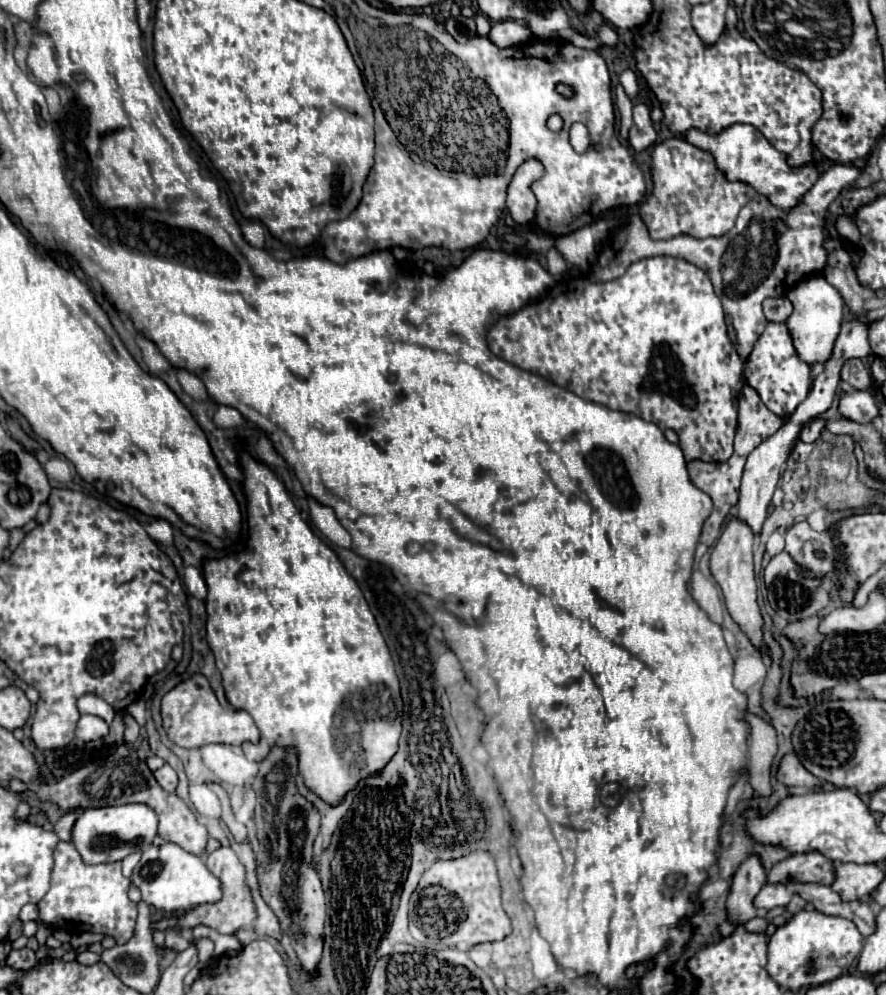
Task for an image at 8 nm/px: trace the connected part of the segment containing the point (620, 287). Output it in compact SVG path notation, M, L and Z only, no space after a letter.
M667 255L645 257L633 263L623 277L607 283L562 279L551 287L545 299L501 317L487 333L487 343L497 357L565 387L585 401L635 413L661 429L673 429L679 435L685 461L727 461L733 455L735 401L741 379L755 387L763 403L779 417L791 415L811 389L811 367L797 357L785 323L769 323L749 359L739 359L729 343L722 303L713 293L709 277L693 263Z

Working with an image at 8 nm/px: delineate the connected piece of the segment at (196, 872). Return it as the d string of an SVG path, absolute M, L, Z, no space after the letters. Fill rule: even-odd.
M163 843L159 847L151 845L143 853L139 865L135 867L131 881L139 887L145 903L153 905L155 909L167 911L167 913L191 911L197 905L217 903L223 897L221 881L217 881L217 877L213 877L213 873L209 873L205 863L197 855L183 851L175 843Z

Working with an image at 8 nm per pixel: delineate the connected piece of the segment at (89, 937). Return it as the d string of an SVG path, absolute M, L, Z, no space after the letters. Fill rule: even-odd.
M83 932L75 934L71 937L70 944L73 949L77 950L80 947L88 946L90 944L101 942L104 935L92 932Z

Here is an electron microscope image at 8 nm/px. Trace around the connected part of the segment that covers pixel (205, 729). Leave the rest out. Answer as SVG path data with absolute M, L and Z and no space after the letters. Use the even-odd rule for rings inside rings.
M195 673L189 679L175 685L169 693L161 699L161 717L163 727L167 731L167 737L177 743L179 747L203 747L207 743L229 743L229 745L241 745L245 741L257 743L259 741L259 729L251 715L247 711L225 711L213 689L209 687L209 681L205 675Z

